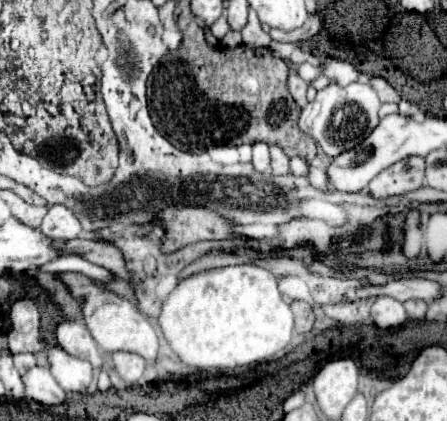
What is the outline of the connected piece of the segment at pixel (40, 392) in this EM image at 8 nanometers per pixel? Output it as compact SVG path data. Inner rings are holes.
M32 367L24 375L24 385L26 385L26 397L42 405L62 405L66 401L66 391L44 367Z

